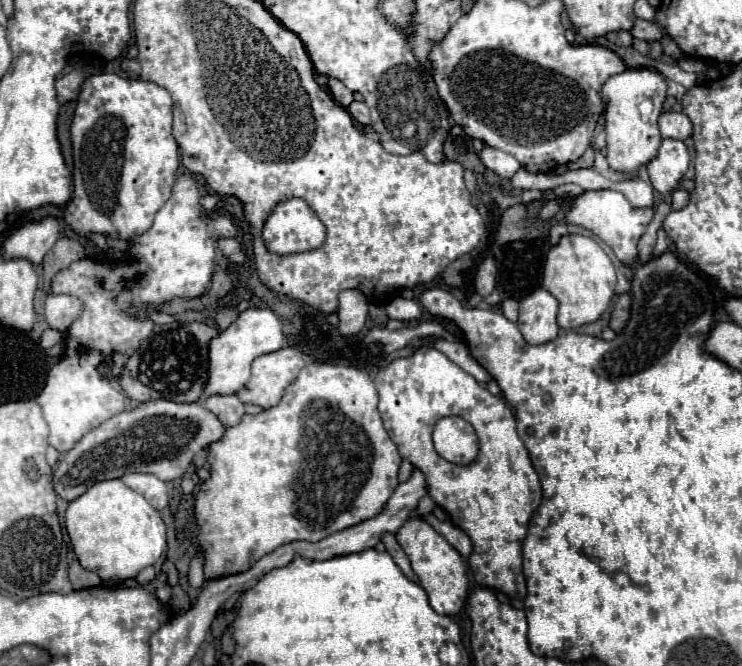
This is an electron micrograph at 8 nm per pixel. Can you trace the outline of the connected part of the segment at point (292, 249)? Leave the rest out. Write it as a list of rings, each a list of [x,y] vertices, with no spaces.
[[[288,198],[284,202],[278,202],[274,210],[268,214],[264,222],[262,238],[268,250],[272,250],[272,254],[288,256],[288,254],[300,254],[304,250],[320,248],[326,238],[326,230],[320,218],[316,218],[316,212],[308,206],[308,202],[304,202],[302,198]]]

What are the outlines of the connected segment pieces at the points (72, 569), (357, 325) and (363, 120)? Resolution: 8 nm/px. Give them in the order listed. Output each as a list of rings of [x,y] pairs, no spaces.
[[[72,562],[72,564],[68,566],[68,578],[70,578],[74,590],[94,588],[94,586],[100,586],[100,584],[102,584],[102,580],[100,580],[100,576],[98,576],[96,572],[82,568],[78,562]]]
[[[344,290],[340,292],[340,306],[338,306],[338,332],[344,338],[356,336],[368,318],[368,302],[362,292],[358,290]]]
[[[352,102],[348,106],[348,112],[352,114],[352,118],[356,118],[360,124],[370,124],[370,112],[368,106],[364,102]]]

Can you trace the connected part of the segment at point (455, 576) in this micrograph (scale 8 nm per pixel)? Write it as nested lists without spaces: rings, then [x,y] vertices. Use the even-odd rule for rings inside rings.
[[[414,516],[408,518],[408,522],[404,522],[404,526],[396,532],[396,540],[402,546],[402,550],[406,552],[406,556],[410,558],[412,570],[416,572],[416,576],[420,578],[420,586],[426,590],[428,598],[430,598],[430,606],[438,612],[438,614],[446,614],[446,616],[454,616],[460,612],[460,608],[466,602],[468,596],[468,574],[466,574],[466,562],[464,558],[458,554],[458,550],[454,550],[454,546],[450,546],[444,536],[440,536],[424,518]]]

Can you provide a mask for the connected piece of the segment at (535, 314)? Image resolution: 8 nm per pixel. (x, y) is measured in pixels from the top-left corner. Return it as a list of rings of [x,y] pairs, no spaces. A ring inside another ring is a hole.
[[[544,288],[534,290],[520,302],[518,328],[528,344],[544,344],[558,336],[558,300]]]

